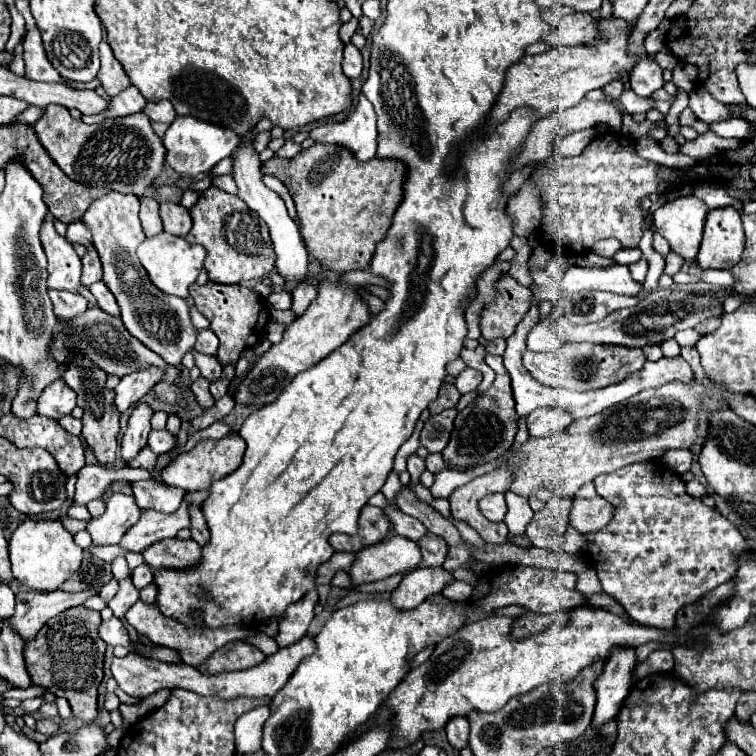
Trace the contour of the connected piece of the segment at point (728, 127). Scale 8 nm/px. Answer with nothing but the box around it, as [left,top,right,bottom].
[709,117,750,139]

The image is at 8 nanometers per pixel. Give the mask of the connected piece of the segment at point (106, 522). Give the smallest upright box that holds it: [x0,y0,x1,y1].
[85,493,141,547]

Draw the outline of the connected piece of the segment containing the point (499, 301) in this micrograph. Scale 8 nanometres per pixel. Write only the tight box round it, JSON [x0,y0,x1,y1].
[481,275,534,339]

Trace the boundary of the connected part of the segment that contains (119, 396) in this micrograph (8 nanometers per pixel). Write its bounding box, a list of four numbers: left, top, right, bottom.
[115,367,161,413]

